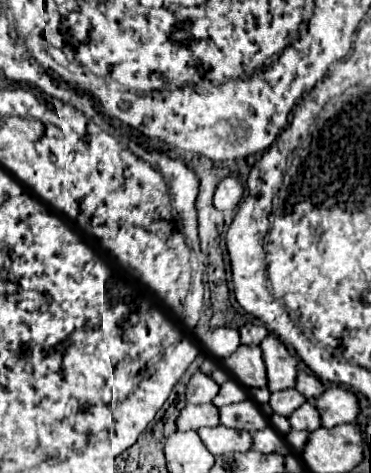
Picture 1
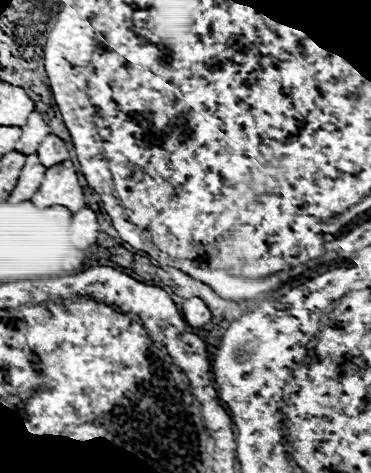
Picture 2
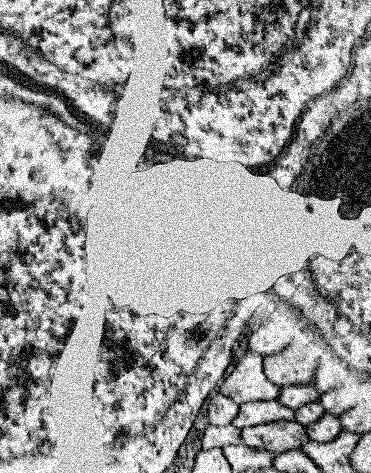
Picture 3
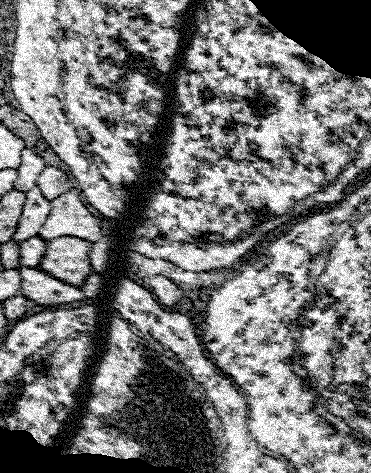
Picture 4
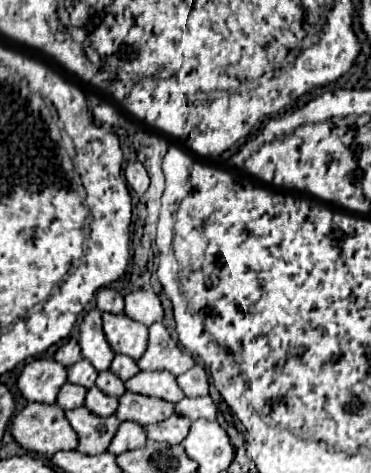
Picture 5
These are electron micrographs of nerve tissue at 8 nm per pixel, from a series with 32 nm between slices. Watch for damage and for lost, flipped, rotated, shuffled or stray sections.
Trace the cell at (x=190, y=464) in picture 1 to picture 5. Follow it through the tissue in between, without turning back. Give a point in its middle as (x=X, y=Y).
(x=206, y=443)

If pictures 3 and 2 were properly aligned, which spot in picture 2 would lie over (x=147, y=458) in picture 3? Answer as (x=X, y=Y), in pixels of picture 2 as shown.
(x=66, y=53)

